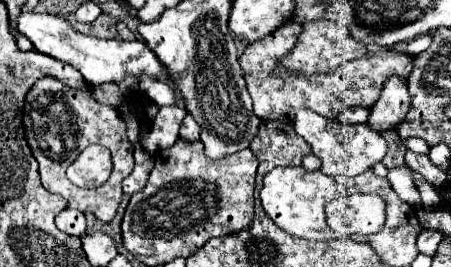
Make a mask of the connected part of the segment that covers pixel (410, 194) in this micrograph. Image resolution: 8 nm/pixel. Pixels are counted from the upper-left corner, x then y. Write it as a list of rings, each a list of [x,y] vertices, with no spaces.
[[[406,164],[389,170],[387,179],[399,198],[411,206],[420,205],[421,197],[411,175],[411,168]]]

